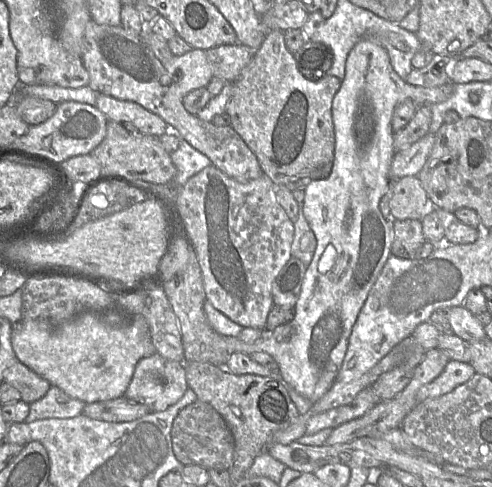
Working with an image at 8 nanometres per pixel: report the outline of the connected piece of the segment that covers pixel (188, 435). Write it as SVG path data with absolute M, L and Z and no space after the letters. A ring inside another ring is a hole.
M197 400L180 410L171 429L173 452L183 465L230 470L234 460L233 434L223 417L208 403Z

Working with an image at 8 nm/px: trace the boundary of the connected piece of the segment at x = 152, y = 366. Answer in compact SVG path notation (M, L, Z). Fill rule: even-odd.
M154 353L137 363L124 396L146 405L150 412L161 412L178 402L187 389L185 363Z

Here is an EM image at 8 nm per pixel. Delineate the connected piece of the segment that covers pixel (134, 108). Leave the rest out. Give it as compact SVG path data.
M99 94L95 107L108 120L131 123L140 133L145 135L160 138L168 131L171 131L161 117L133 101L118 100L105 94Z

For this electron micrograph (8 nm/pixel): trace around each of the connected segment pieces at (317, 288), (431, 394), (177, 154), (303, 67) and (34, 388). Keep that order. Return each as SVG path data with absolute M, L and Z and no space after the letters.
M364 38L353 47L346 60L346 75L332 102L335 133L332 171L325 179L310 181L304 189L302 211L315 234L317 244L294 306L294 318L275 330L264 330L264 335L253 343L245 343L238 337L223 336L229 355L244 353L249 356L254 352L270 354L278 363L279 374L284 382L312 403L320 400L332 387L341 369L358 315L392 255L393 224L382 215L379 204L394 183L390 177L395 155L392 129L394 111L405 100L411 100L417 106L444 102L451 96L454 84L450 82L434 88L409 84L395 72L386 49L375 40Z
M449 360L443 372L432 382L422 386L417 394L417 402L437 398L453 391L475 375L475 370L470 363Z
M180 141L176 151L170 154L176 168L174 180L180 185L184 184L195 174L207 166L212 165L210 159L193 148L187 141Z
M307 41L293 55L299 71L311 81L328 75L333 63L333 52L323 43Z
M17 360L3 373L3 381L16 388L21 400L31 404L46 395L51 383Z

